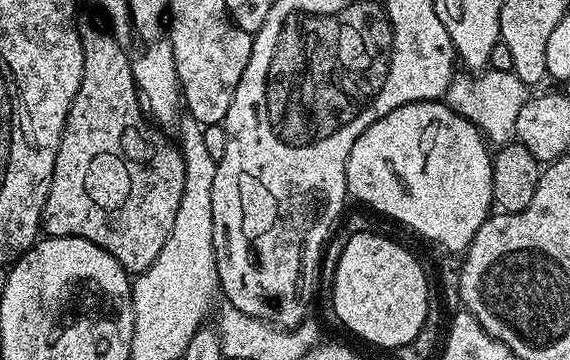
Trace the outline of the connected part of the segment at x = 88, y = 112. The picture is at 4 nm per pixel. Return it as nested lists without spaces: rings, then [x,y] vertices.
[[[86,20],[79,21],[78,35],[82,51],[86,53],[84,76],[72,100],[62,143],[56,152],[52,184],[42,209],[41,229],[52,238],[92,240],[92,244],[107,250],[127,274],[137,276],[152,265],[156,256],[160,256],[160,248],[164,248],[164,240],[168,240],[168,232],[172,232],[172,220],[176,220],[176,208],[180,208],[184,172],[181,168],[174,168],[167,178],[158,178],[156,171],[142,170],[142,166],[153,160],[158,146],[149,128],[142,126],[144,111],[138,102],[138,89],[134,86],[131,55],[122,51],[123,43],[109,29],[102,27],[101,30]]]

